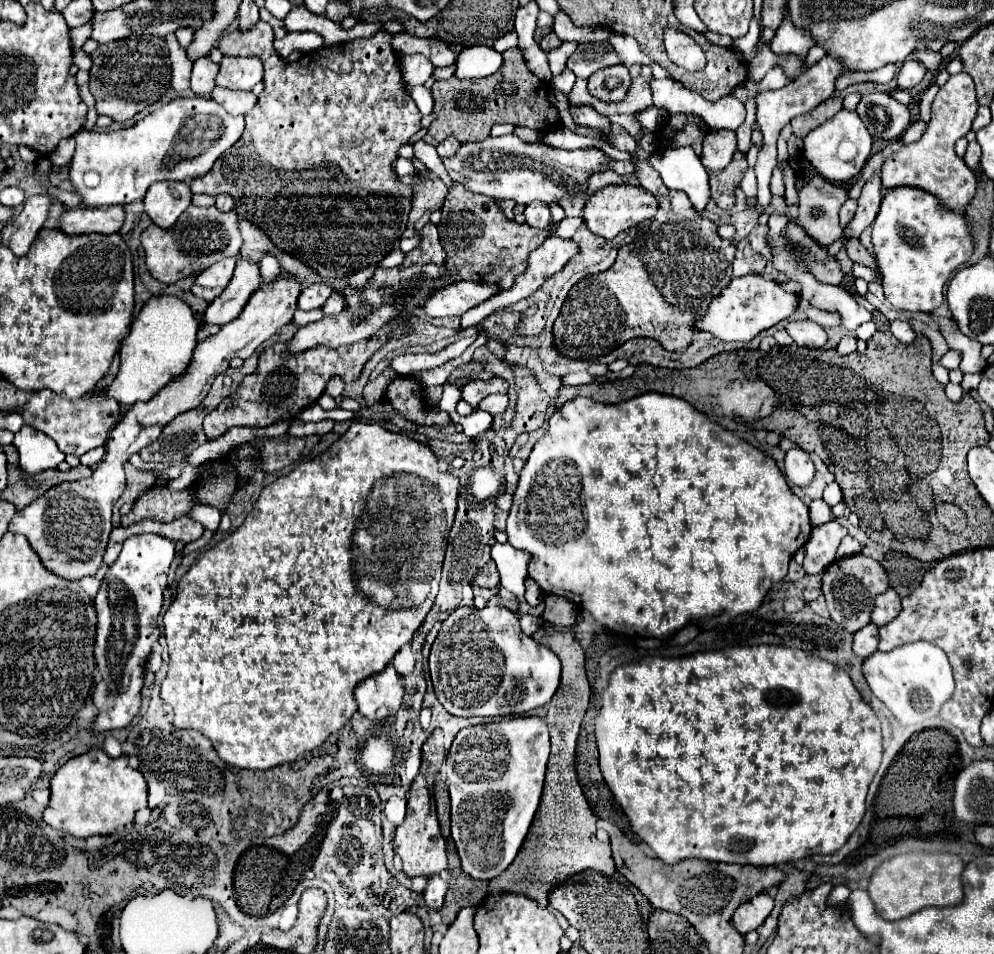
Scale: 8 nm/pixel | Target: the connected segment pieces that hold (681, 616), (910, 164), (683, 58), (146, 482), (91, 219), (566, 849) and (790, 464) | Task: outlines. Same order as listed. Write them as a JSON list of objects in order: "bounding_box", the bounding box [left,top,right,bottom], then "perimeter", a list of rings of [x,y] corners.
[{"bounding_box":[506,392,812,638],"perimeter":[[[658,392],[640,394],[620,404],[598,404],[590,398],[576,396],[558,408],[548,420],[546,434],[534,444],[530,458],[520,472],[520,482],[514,492],[514,502],[506,524],[508,544],[532,552],[528,576],[536,580],[546,594],[564,596],[570,600],[572,592],[572,602],[588,610],[598,624],[620,634],[654,638],[668,638],[682,626],[698,624],[702,618],[707,618],[707,626],[700,627],[710,629],[716,625],[716,618],[710,618],[714,614],[720,614],[728,622],[740,614],[754,612],[762,604],[766,592],[786,576],[792,554],[808,542],[810,532],[812,526],[808,506],[790,492],[790,486],[772,458],[764,456],[764,452],[730,430],[710,422],[706,414],[698,412],[688,402]]]},{"bounding_box":[882,72,976,210],"perimeter":[[[966,72],[950,76],[950,80],[940,88],[932,104],[932,120],[928,122],[928,130],[918,142],[904,144],[898,152],[894,152],[882,166],[882,188],[894,186],[918,186],[926,192],[938,196],[942,204],[950,210],[962,210],[972,200],[976,190],[976,176],[970,168],[966,168],[964,160],[956,156],[954,142],[968,134],[972,122],[976,118],[976,90],[974,82]]]},{"bounding_box":[664,26,706,72],"perimeter":[[[672,26],[664,28],[664,46],[666,46],[668,58],[686,70],[694,72],[706,66],[706,56],[702,48],[696,44],[694,38],[690,38],[678,28],[672,28]]]},{"bounding_box":[114,462,156,520],"perimeter":[[[128,462],[128,464],[126,464],[126,490],[124,490],[124,494],[120,496],[120,500],[116,502],[114,520],[118,518],[118,508],[120,508],[124,502],[136,500],[136,498],[138,498],[146,488],[150,488],[154,482],[156,482],[156,478],[154,478],[152,472],[138,470],[138,468],[134,468],[134,466]]]},{"bounding_box":[60,206,124,234],"perimeter":[[[106,206],[106,208],[74,208],[66,210],[60,218],[60,228],[68,234],[112,234],[120,232],[124,224],[124,208]]]},{"bounding_box":[490,720,614,906],"perimeter":[[[556,720],[550,728],[552,752],[548,760],[548,772],[544,782],[544,794],[540,800],[540,808],[534,816],[532,828],[512,862],[512,868],[490,880],[490,894],[494,892],[514,892],[524,894],[536,900],[540,906],[548,906],[548,892],[568,876],[582,870],[598,870],[604,874],[614,874],[614,860],[608,842],[600,842],[596,838],[596,816],[590,810],[584,792],[578,784],[576,776],[576,740],[578,740],[580,724],[564,724],[564,720]]]},{"bounding_box":[784,448,816,486],"perimeter":[[[792,448],[786,452],[786,468],[784,474],[788,480],[792,480],[796,486],[808,486],[816,474],[816,468],[810,460],[810,454],[802,448]]]}]

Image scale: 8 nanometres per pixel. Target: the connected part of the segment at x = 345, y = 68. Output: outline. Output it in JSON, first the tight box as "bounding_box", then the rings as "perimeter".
{"bounding_box":[190,22,420,284],"perimeter":[[[258,22],[254,28],[250,28],[248,32],[238,32],[238,30],[232,30],[228,32],[222,42],[220,42],[220,50],[222,54],[228,54],[228,56],[258,56],[264,64],[264,84],[266,88],[262,90],[262,94],[258,96],[258,102],[256,106],[246,114],[246,130],[242,134],[242,138],[238,140],[238,144],[234,144],[230,150],[226,150],[212,166],[212,170],[202,178],[194,178],[190,188],[194,194],[210,194],[210,196],[218,196],[218,194],[230,194],[234,196],[234,210],[238,212],[238,216],[242,218],[242,238],[244,238],[244,248],[240,250],[240,258],[244,260],[260,260],[264,250],[266,252],[272,252],[276,254],[280,266],[288,272],[292,272],[292,276],[296,276],[300,281],[306,284],[313,284],[316,281],[316,272],[322,276],[322,278],[348,278],[368,266],[376,266],[388,252],[396,250],[398,248],[398,242],[406,230],[406,222],[408,222],[408,212],[410,212],[410,186],[404,186],[396,180],[396,172],[392,170],[392,162],[398,158],[398,148],[402,144],[406,144],[418,130],[420,130],[420,110],[416,108],[414,100],[406,94],[406,88],[404,88],[404,82],[400,78],[400,72],[398,72],[398,56],[394,54],[392,46],[390,46],[390,34],[388,32],[378,32],[370,38],[358,38],[356,42],[350,42],[350,44],[338,44],[338,46],[322,46],[314,52],[308,52],[304,54],[298,62],[284,62],[282,58],[276,56],[274,48],[272,48],[272,42],[274,42],[274,34],[272,34],[272,28],[266,24],[266,22]]]}

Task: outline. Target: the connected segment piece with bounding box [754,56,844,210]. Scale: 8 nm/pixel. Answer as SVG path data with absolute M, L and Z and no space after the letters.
M824 56L818 64L814 64L810 70L806 70L800 78L796 78L794 82L790 82L788 86L780 88L780 90L766 90L760 92L756 96L756 124L763 135L762 148L758 153L756 166L756 179L757 179L757 200L758 206L762 210L766 210L770 206L772 194L770 194L770 179L772 171L777 165L777 139L778 132L796 116L806 114L810 110L814 110L818 104L822 104L824 100L828 100L832 96L834 88L834 80L836 76L844 72L844 68L840 66L840 62L832 56Z

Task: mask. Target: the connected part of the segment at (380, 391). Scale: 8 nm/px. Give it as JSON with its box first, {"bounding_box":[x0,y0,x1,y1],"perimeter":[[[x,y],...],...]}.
{"bounding_box":[364,368,396,406],"perimeter":[[[386,368],[378,378],[370,380],[370,382],[366,384],[364,400],[366,400],[366,402],[368,402],[368,400],[372,400],[372,402],[368,402],[368,406],[372,406],[372,404],[376,404],[376,402],[380,402],[380,400],[384,398],[384,390],[386,390],[388,382],[390,382],[394,376],[396,376],[396,372],[394,372],[394,370],[390,370],[390,368]]]}

